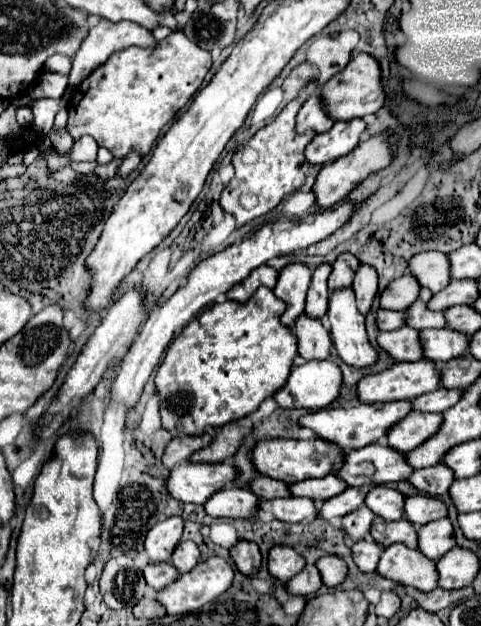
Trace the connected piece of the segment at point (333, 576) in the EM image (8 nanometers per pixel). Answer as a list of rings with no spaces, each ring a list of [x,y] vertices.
[[[327,555],[327,557],[321,557],[315,565],[317,565],[317,569],[319,569],[321,577],[323,577],[323,583],[327,587],[337,587],[347,577],[347,563],[341,557]]]

